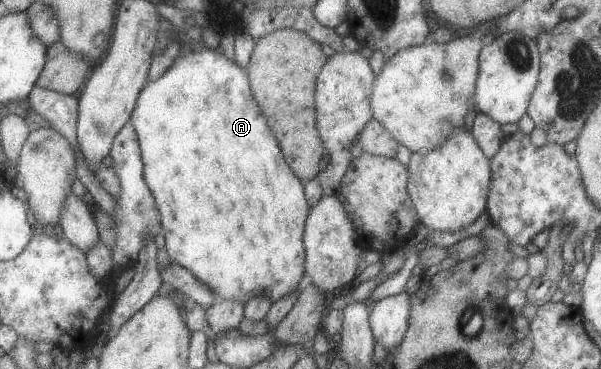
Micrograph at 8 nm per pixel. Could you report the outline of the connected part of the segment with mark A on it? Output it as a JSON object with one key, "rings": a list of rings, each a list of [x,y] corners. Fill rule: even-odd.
{"rings":[[[201,48],[197,52],[191,50],[189,54],[184,56],[175,56],[169,69],[159,78],[147,82],[146,86],[139,92],[128,123],[135,130],[138,139],[143,164],[143,179],[147,188],[151,190],[151,195],[159,212],[162,235],[165,239],[164,248],[169,259],[174,264],[185,268],[199,282],[203,282],[215,294],[217,301],[237,300],[243,305],[253,296],[265,296],[273,303],[277,302],[279,298],[295,292],[301,278],[305,277],[303,274],[305,256],[302,237],[310,208],[307,206],[302,190],[303,182],[295,177],[295,174],[285,163],[275,136],[269,132],[269,128],[267,128],[267,124],[259,112],[259,106],[255,104],[255,100],[251,96],[246,70],[241,69],[241,66],[238,66],[234,59],[227,59],[223,52],[217,49]]]}

